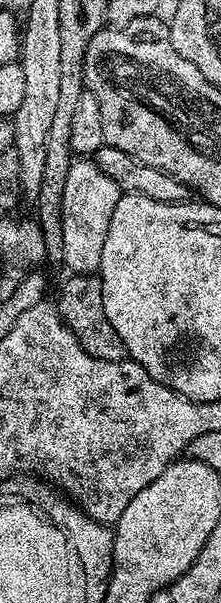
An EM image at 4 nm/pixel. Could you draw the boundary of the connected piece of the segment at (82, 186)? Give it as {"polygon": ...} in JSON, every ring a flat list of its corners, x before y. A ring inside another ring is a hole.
{"polygon":[[75,160,65,176,65,192,61,195,61,244,62,265,68,266,71,274,95,274,101,264,101,252,105,248,105,235,109,233,109,220,113,220,113,208,117,208,120,196,119,185,105,176,94,160]]}

